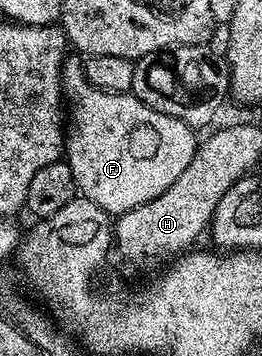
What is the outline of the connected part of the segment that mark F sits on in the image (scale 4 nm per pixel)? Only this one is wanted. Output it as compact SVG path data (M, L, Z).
M66 58L61 65L61 89L67 104L67 134L63 155L75 177L78 192L109 212L110 216L116 217L171 189L171 185L175 185L175 180L179 178L179 173L183 173L183 169L191 165L191 157L195 157L199 139L198 136L193 136L196 135L194 128L175 117L143 105L143 101L139 101L131 93L92 87L85 76L82 60L77 59Z

